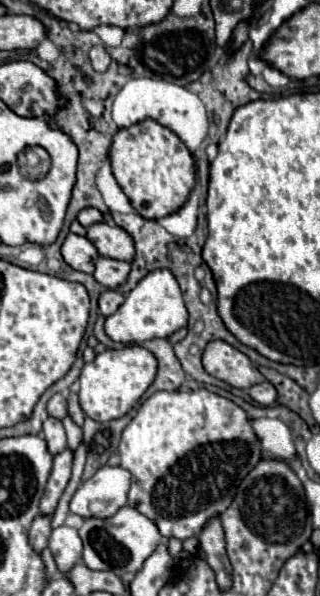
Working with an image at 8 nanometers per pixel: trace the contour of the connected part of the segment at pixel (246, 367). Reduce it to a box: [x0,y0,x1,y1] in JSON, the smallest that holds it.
[203,340,265,390]

